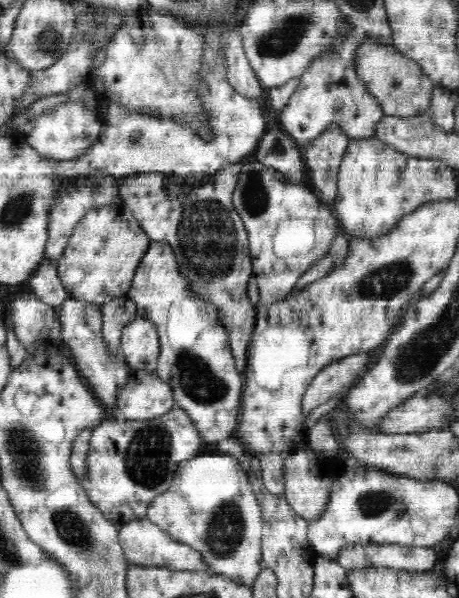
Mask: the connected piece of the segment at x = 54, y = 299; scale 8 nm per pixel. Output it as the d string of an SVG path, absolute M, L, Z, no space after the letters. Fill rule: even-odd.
M47 259L36 266L28 279L28 284L37 298L56 309L70 297L66 287L61 283L57 268Z

